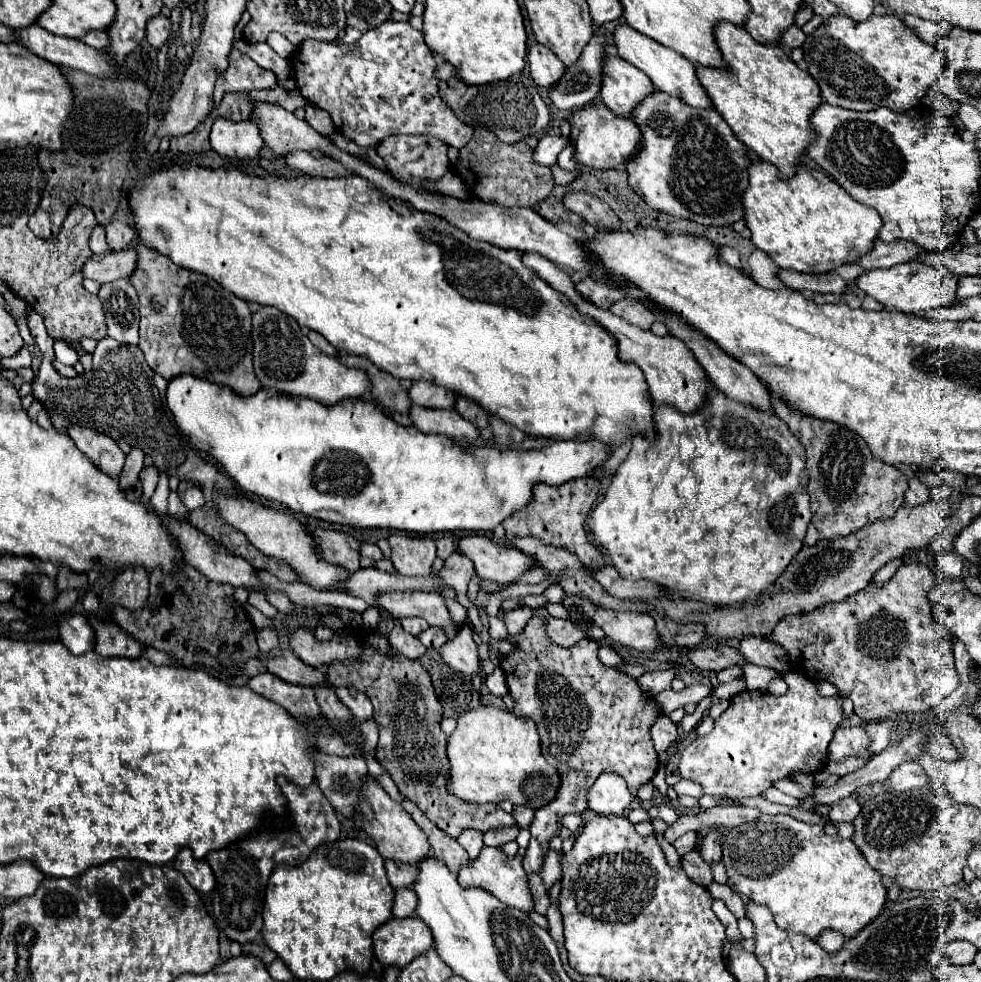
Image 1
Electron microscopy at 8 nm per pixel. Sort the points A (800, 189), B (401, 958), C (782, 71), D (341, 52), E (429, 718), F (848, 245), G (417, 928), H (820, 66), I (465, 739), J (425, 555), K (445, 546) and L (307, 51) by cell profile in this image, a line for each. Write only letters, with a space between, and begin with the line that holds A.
A F
B G
C
D L
E
H
I
J
K

